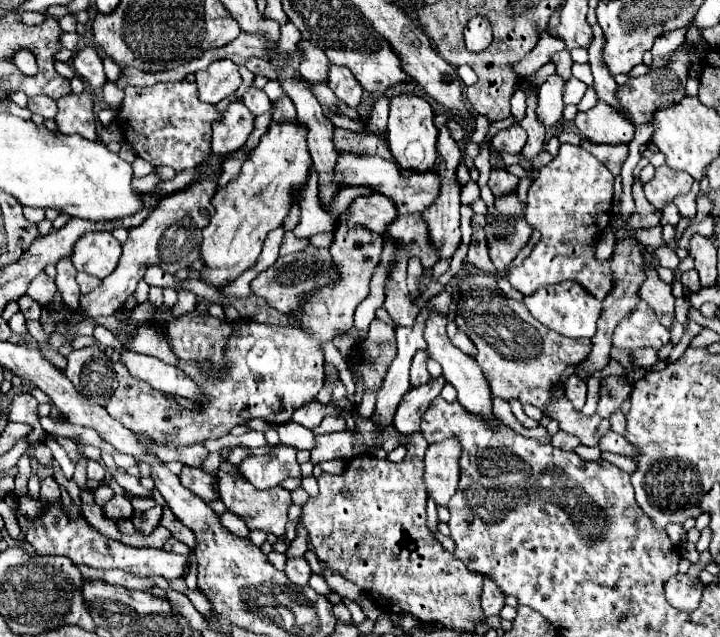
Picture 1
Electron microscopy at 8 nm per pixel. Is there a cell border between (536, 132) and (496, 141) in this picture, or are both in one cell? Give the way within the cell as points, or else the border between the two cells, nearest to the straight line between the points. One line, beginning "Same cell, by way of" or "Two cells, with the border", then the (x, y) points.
Two cells, with the border (503, 155), (511, 154), (515, 156), (521, 154), (521, 151), (524, 149), (525, 143), (527, 142), (527, 132), (519, 125)

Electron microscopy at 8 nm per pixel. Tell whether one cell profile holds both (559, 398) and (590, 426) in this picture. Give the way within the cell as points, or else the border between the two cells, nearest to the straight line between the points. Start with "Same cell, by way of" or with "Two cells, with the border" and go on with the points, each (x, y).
Same cell, by way of (586, 425)

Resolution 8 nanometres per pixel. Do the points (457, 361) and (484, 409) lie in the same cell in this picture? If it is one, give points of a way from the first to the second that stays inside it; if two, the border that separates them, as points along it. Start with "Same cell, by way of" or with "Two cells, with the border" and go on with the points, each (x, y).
Same cell, by way of (467, 388)

